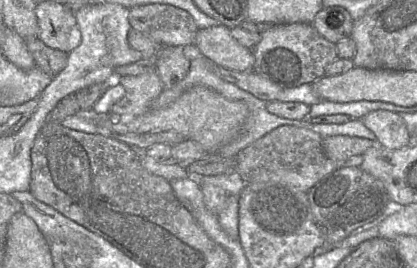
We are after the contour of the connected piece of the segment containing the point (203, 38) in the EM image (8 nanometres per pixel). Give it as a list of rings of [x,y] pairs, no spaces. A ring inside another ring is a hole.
[[[224,25],[198,29],[193,48],[195,53],[233,71],[252,71],[254,66],[252,49],[239,44]]]

